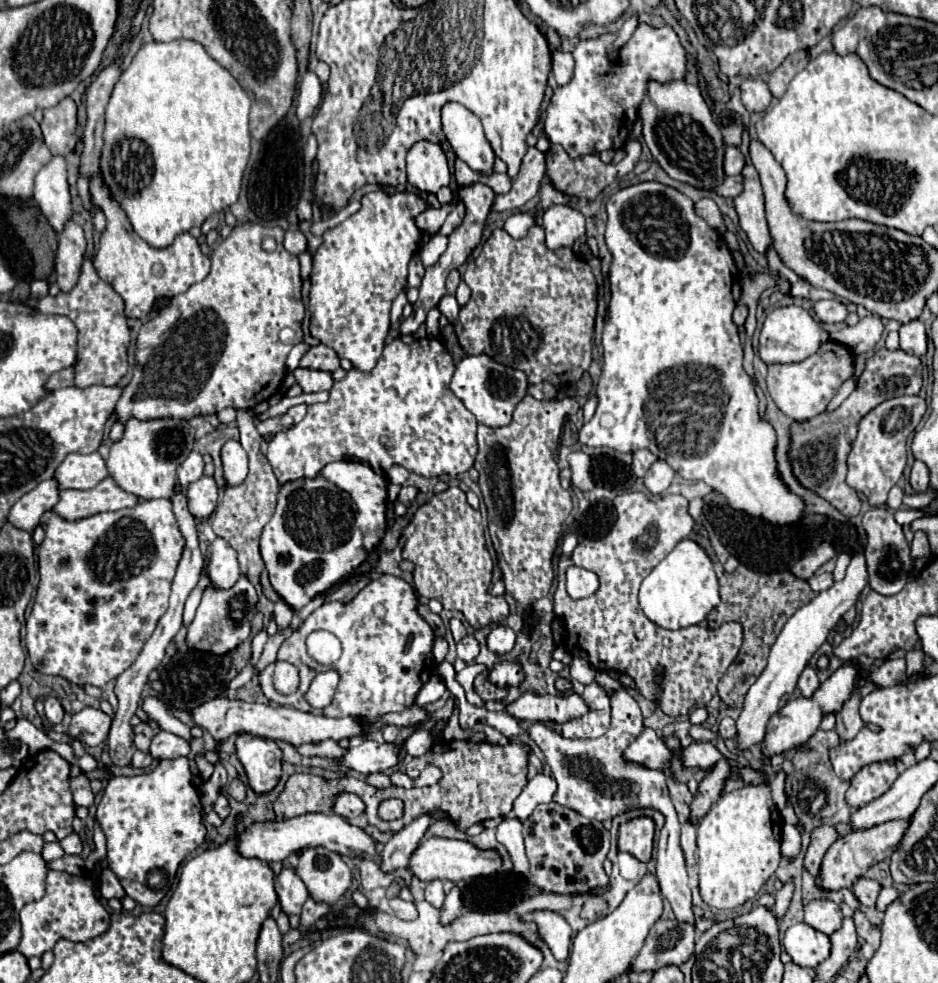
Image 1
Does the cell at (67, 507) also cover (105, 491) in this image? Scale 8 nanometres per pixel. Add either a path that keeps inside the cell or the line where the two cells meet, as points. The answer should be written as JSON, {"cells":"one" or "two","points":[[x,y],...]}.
{"cells":"one","points":[[86,495]]}

